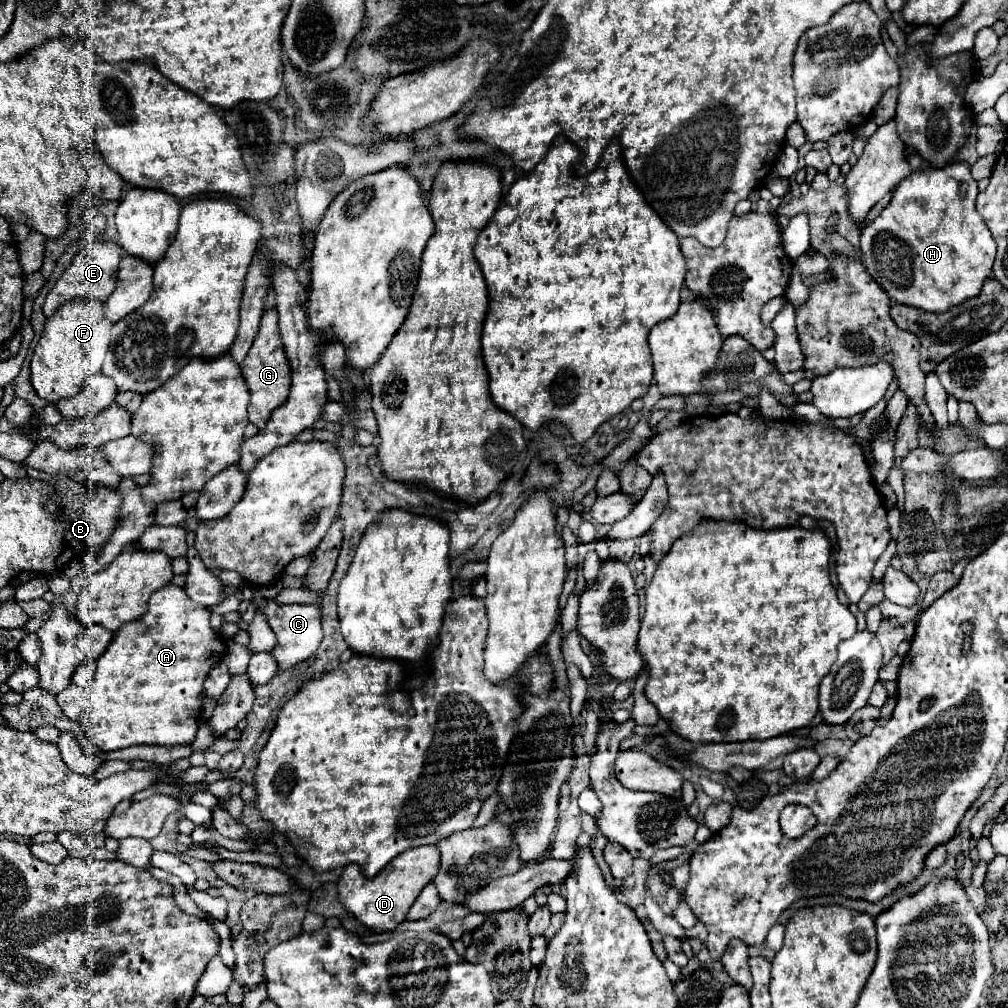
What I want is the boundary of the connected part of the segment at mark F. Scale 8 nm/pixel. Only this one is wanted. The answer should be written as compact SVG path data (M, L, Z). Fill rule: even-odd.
M74 300L74 304L62 304L62 308L46 320L44 334L32 354L30 382L38 396L48 402L74 396L88 378L100 372L110 344L110 330L112 324L106 320L104 302Z

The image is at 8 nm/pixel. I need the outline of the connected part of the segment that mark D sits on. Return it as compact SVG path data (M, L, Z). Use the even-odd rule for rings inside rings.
M422 846L422 848L406 850L400 856L396 856L386 868L382 868L382 872L378 872L374 878L366 878L356 864L350 864L344 868L338 880L340 902L346 906L350 914L354 914L370 930L376 932L394 930L400 922L404 922L406 912L414 904L422 888L434 880L438 868L440 868L438 846Z

